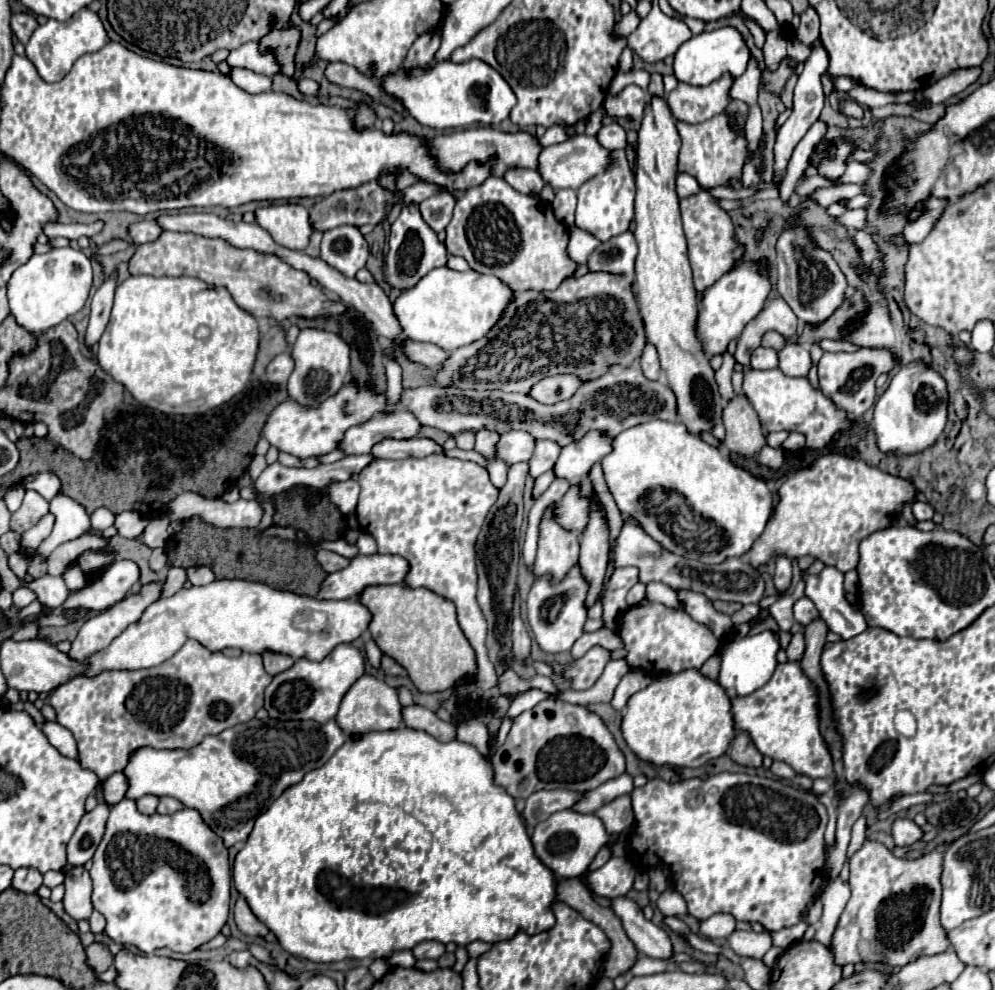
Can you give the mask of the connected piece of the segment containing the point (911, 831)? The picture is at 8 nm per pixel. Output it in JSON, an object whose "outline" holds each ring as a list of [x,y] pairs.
{"outline":[[[897,818],[891,824],[891,836],[893,836],[897,846],[911,846],[911,844],[915,844],[923,836],[923,832],[921,832],[921,828],[913,820]]]}

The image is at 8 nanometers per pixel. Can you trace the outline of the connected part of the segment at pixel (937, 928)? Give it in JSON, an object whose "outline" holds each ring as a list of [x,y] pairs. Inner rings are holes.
{"outline":[[[865,840],[851,856],[851,898],[843,910],[831,938],[831,954],[837,966],[879,962],[903,968],[919,956],[939,954],[951,948],[951,940],[939,922],[943,854],[949,844],[939,844],[931,852],[907,860],[895,858],[881,842]]]}

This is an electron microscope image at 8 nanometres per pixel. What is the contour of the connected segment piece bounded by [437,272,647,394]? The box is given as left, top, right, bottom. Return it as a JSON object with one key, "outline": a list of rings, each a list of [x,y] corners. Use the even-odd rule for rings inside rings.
{"outline":[[[597,272],[581,278],[571,276],[561,286],[563,304],[551,304],[547,292],[517,294],[507,306],[503,320],[499,320],[499,326],[495,326],[483,340],[475,342],[487,346],[477,356],[469,358],[463,370],[465,346],[451,352],[451,360],[437,372],[437,384],[475,390],[499,388],[503,392],[527,394],[527,388],[537,384],[543,376],[575,372],[583,376],[583,380],[591,380],[607,372],[611,366],[631,366],[639,358],[647,338],[635,296],[627,284],[619,284],[619,280],[611,280],[605,272]]]}

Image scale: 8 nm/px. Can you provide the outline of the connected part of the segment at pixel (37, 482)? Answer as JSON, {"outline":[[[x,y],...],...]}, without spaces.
{"outline":[[[37,472],[33,476],[27,476],[25,482],[23,482],[25,490],[35,490],[39,492],[45,500],[51,500],[59,494],[59,478],[53,474],[53,472]]]}

